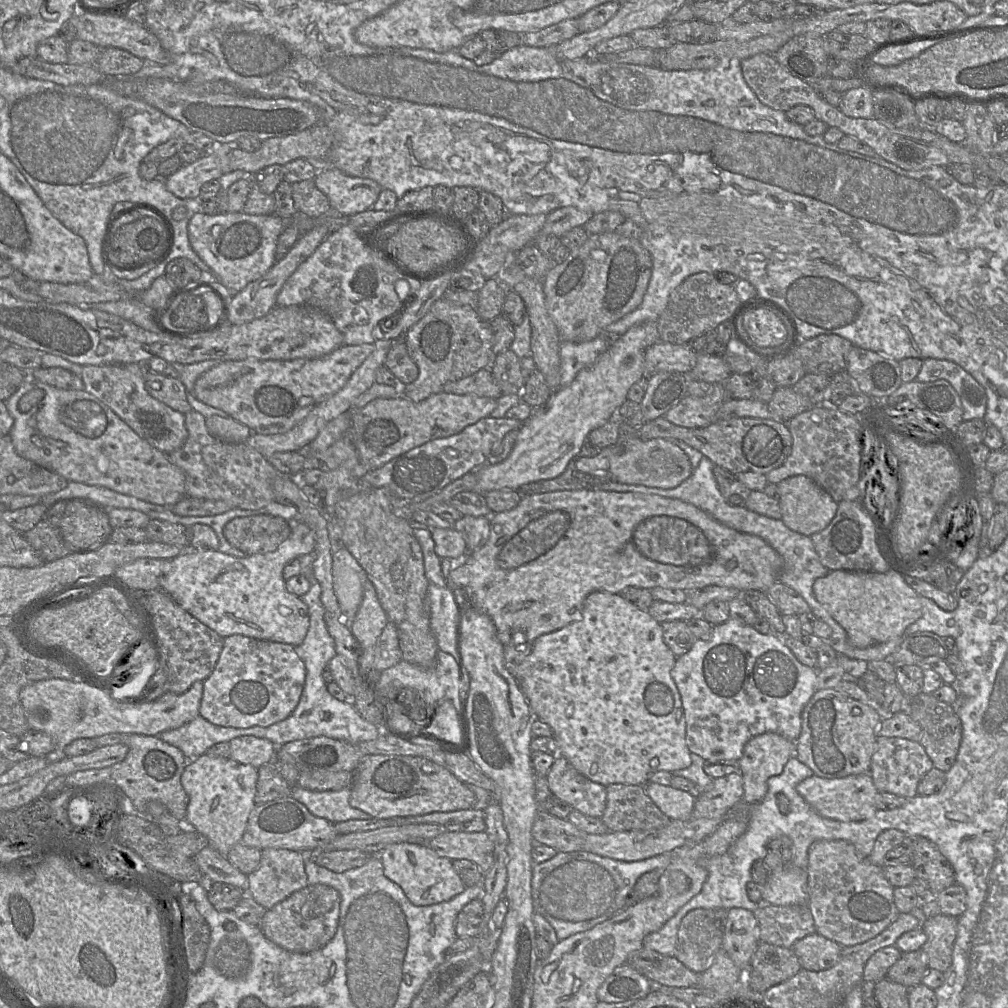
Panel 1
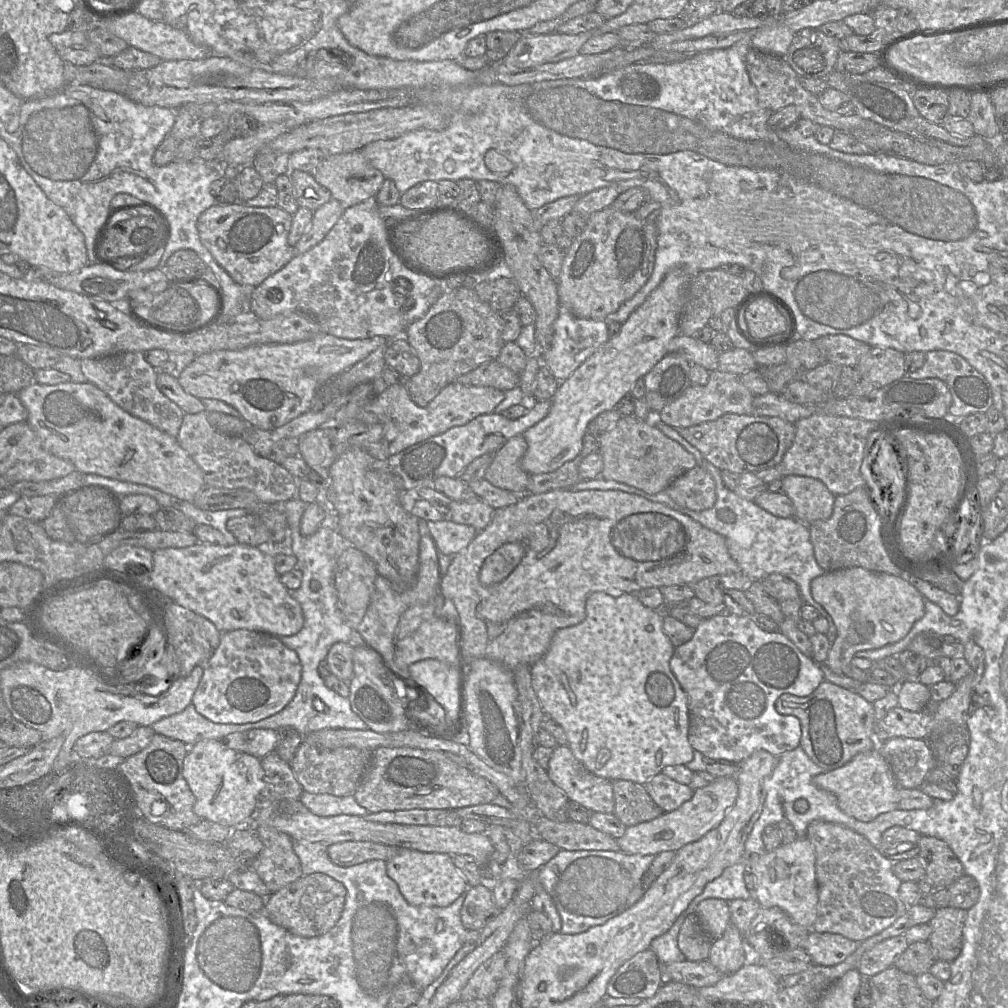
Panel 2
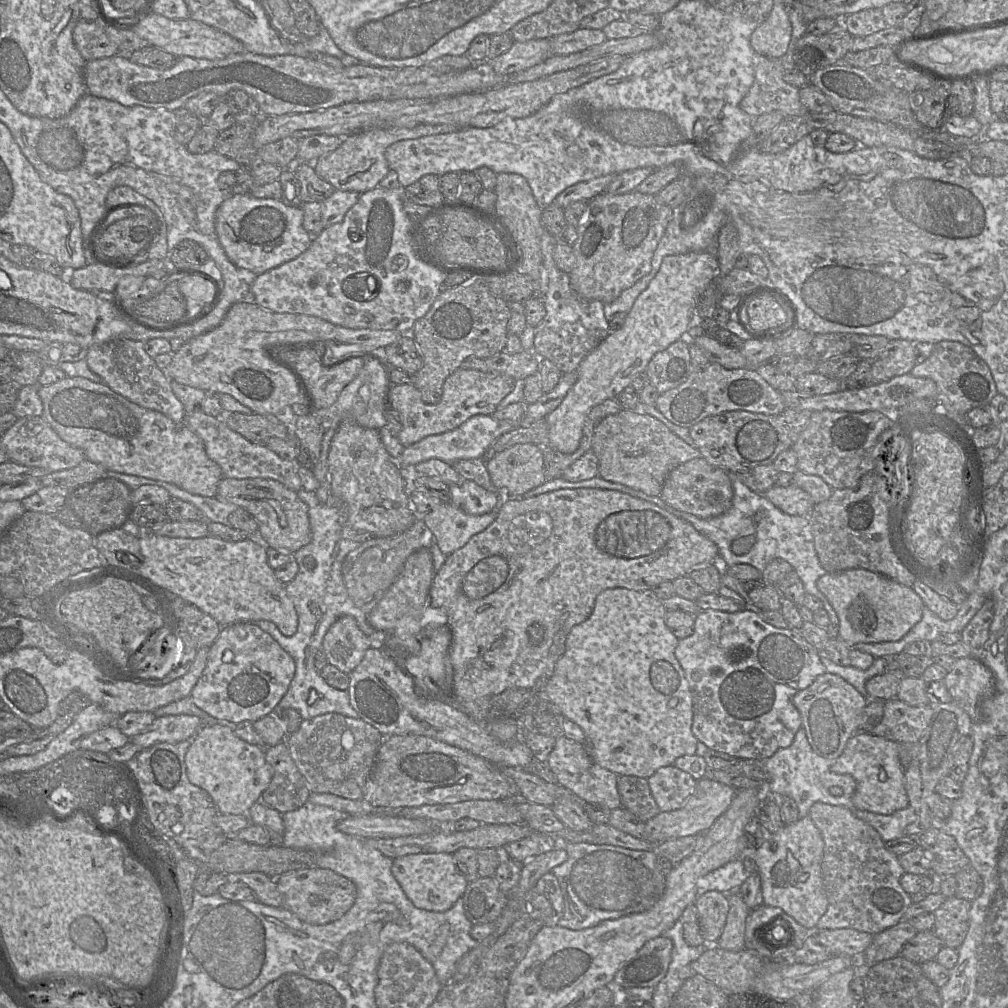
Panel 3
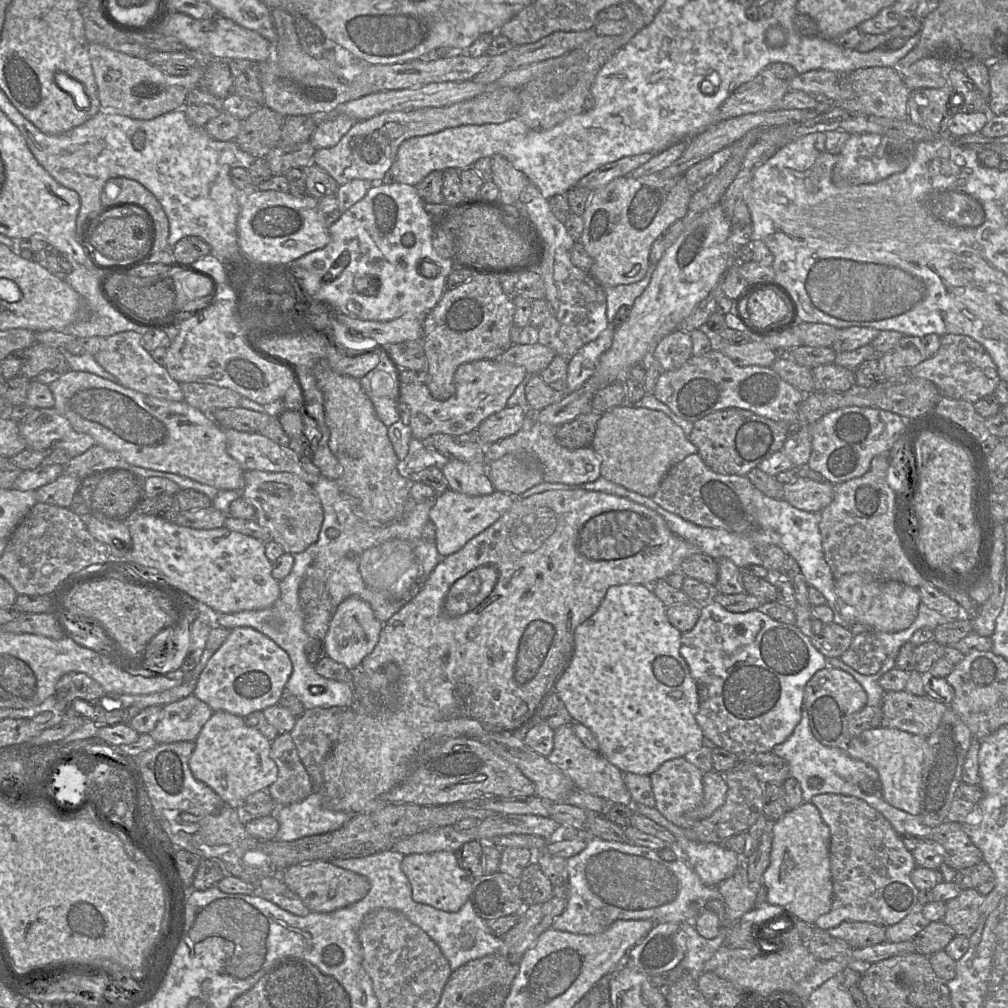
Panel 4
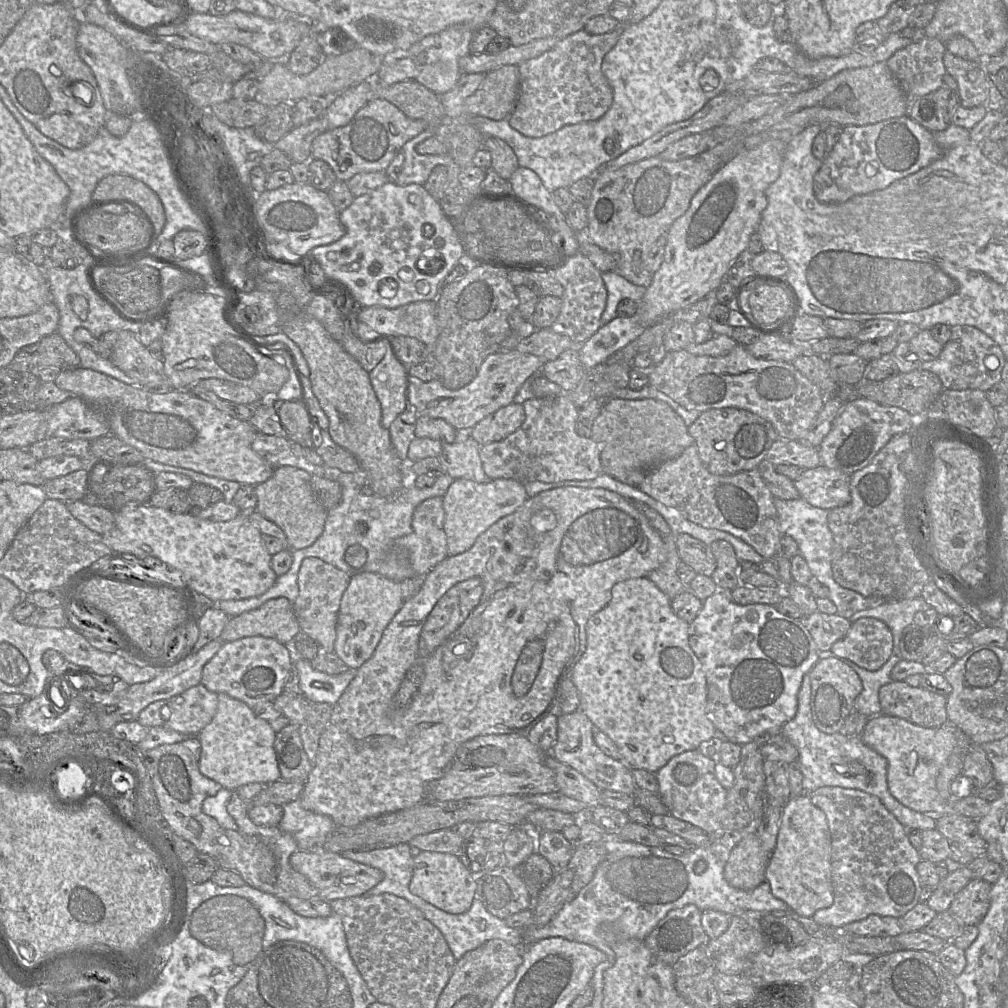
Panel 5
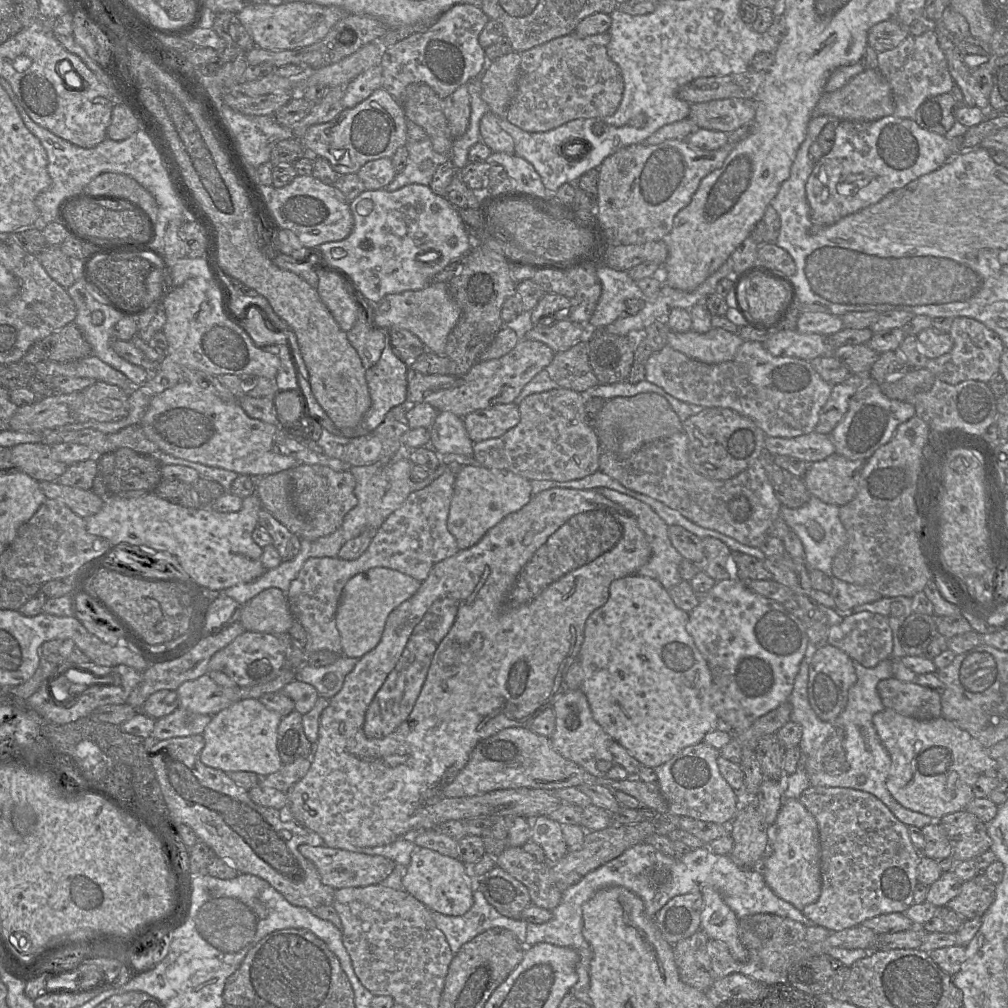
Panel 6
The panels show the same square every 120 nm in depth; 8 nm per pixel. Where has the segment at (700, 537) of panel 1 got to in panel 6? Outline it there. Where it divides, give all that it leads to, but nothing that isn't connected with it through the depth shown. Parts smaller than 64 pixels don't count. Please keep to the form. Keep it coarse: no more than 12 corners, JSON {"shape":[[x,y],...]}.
{"shape":[[550,488],[435,564],[320,716],[287,815],[414,834],[562,693],[647,563]]}

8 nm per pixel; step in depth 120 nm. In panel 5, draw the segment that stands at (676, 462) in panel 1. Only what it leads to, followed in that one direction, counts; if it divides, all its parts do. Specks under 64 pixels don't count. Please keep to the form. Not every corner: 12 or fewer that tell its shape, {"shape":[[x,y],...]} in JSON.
{"shape":[[608,398],[602,472],[635,487],[695,442],[666,402]]}

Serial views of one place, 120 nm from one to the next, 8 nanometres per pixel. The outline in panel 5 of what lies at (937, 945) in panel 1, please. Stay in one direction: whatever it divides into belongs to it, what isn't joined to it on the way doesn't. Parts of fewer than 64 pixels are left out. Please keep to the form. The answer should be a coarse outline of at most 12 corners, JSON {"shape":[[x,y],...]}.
{"shape":[[971,879],[947,911],[963,926],[978,925],[989,909],[991,888]]}

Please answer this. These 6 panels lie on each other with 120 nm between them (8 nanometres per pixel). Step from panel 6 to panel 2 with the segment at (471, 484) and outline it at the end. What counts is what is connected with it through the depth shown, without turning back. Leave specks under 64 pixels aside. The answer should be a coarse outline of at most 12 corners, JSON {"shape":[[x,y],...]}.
{"shape":[[448,517],[427,521],[438,551],[464,550],[478,532]]}

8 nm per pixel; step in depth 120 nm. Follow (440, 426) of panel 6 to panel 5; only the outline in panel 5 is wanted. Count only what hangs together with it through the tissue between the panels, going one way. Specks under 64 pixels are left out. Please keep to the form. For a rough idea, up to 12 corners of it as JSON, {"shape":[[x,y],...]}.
{"shape":[[467,430],[442,443],[438,458],[453,479],[490,481]]}

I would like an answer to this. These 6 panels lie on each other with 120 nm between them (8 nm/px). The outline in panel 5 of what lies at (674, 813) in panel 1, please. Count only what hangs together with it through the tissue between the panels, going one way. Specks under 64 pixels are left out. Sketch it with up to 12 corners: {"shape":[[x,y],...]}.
{"shape":[[697,749],[655,776],[669,815],[719,836],[727,790]]}

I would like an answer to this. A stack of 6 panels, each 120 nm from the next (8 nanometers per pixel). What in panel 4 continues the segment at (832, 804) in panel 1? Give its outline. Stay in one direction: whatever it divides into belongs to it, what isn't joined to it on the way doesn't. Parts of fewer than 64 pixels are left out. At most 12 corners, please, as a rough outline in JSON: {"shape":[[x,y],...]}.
{"shape":[[880,726],[843,749],[888,804],[921,813],[927,737]]}

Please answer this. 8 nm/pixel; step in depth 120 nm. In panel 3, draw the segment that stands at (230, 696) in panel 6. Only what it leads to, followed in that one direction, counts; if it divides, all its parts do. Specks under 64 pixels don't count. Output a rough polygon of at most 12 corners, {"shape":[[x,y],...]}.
{"shape":[[195,715],[160,716],[129,738],[146,749],[191,740],[202,726]]}

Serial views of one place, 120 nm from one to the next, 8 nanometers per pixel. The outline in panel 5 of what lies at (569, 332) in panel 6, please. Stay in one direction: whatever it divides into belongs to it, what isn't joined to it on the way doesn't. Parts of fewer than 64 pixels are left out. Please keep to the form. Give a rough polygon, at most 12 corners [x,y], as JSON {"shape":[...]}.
{"shape":[[546,327],[519,339],[521,353],[555,360],[575,345]]}

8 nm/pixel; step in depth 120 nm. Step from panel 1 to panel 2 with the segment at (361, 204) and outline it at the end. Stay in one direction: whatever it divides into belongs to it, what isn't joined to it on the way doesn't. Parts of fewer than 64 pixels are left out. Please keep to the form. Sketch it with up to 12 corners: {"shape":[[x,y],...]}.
{"shape":[[361,150],[311,174],[344,208],[375,198],[385,176]]}

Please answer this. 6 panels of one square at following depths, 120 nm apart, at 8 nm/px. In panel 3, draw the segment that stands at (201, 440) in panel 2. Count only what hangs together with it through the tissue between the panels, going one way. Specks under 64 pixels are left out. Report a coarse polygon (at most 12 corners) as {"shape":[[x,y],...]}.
{"shape":[[220,417],[185,425],[224,478],[266,478],[302,489],[299,463],[250,442]]}

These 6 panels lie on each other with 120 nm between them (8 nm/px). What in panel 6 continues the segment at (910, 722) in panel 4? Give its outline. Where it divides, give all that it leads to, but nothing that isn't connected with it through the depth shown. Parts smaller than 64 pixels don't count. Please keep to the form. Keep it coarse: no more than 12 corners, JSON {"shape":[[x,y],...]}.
{"shape":[[881,680],[885,706],[920,721],[942,716],[941,695],[916,682]]}

